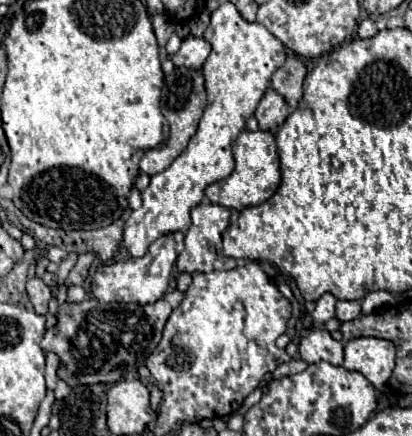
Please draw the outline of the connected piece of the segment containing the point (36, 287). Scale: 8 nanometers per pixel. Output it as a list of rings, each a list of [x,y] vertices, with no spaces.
[[[34,277],[34,279],[28,281],[26,291],[28,291],[28,297],[30,297],[32,305],[34,305],[34,311],[36,311],[38,315],[46,315],[46,313],[48,313],[48,301],[52,299],[50,287],[48,287],[42,279]]]

